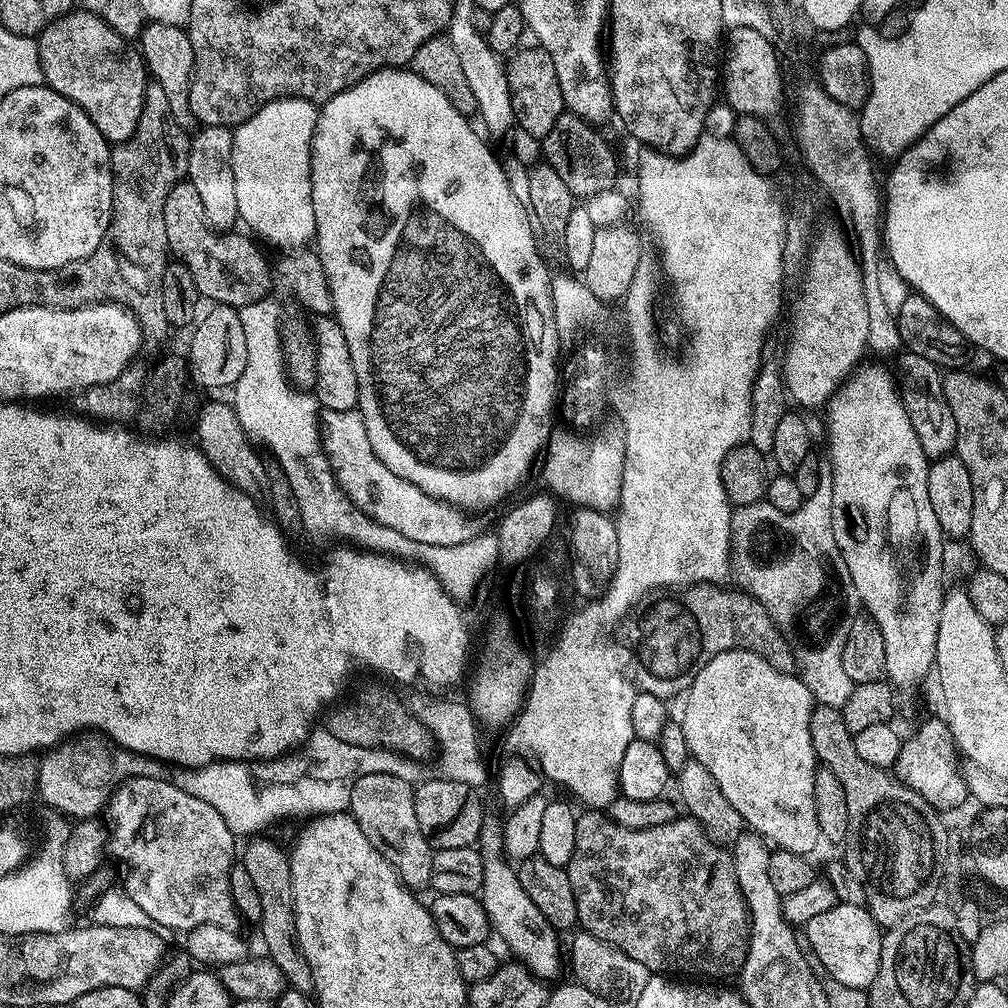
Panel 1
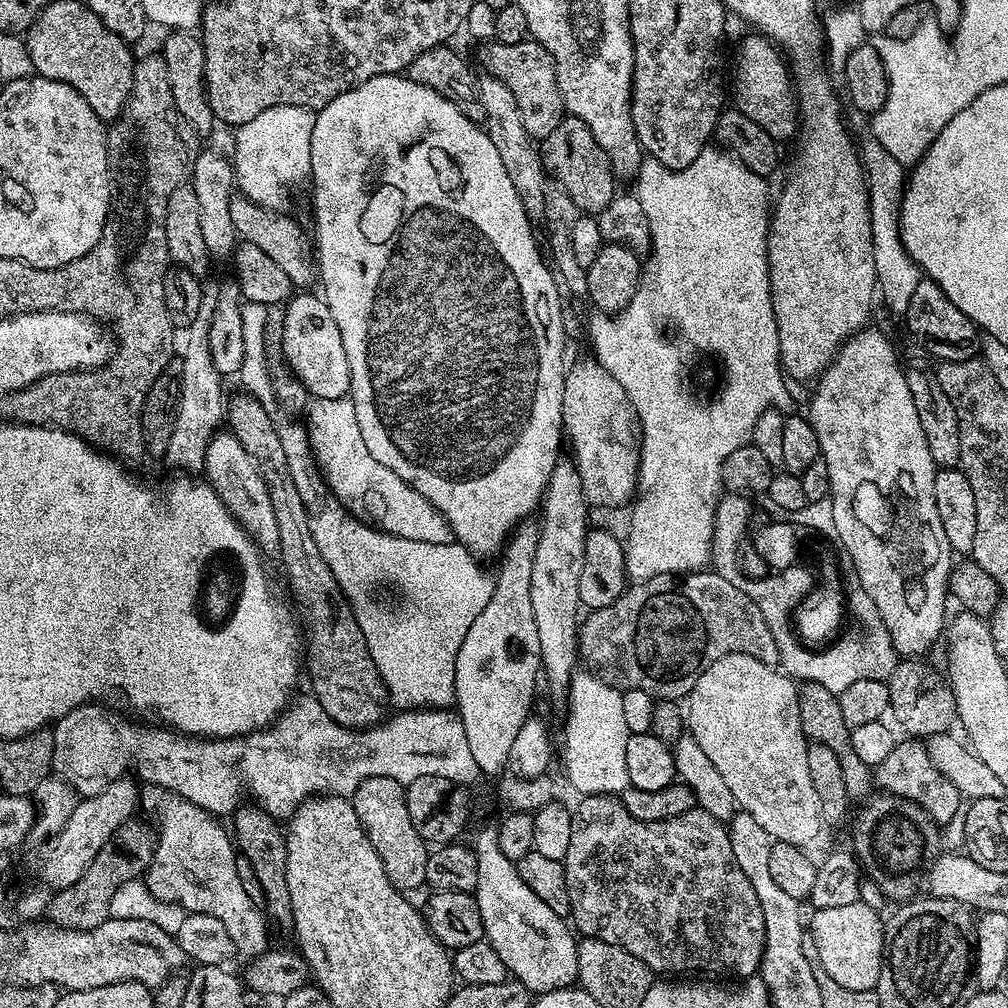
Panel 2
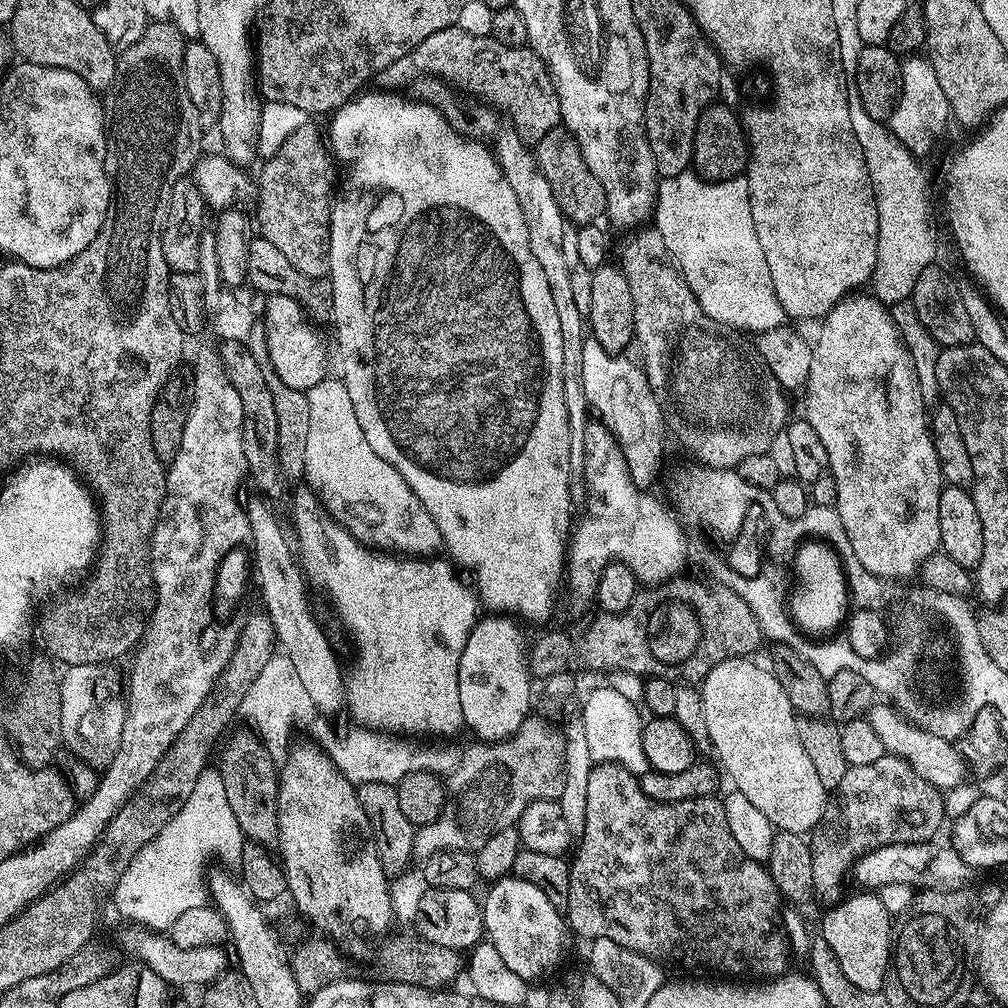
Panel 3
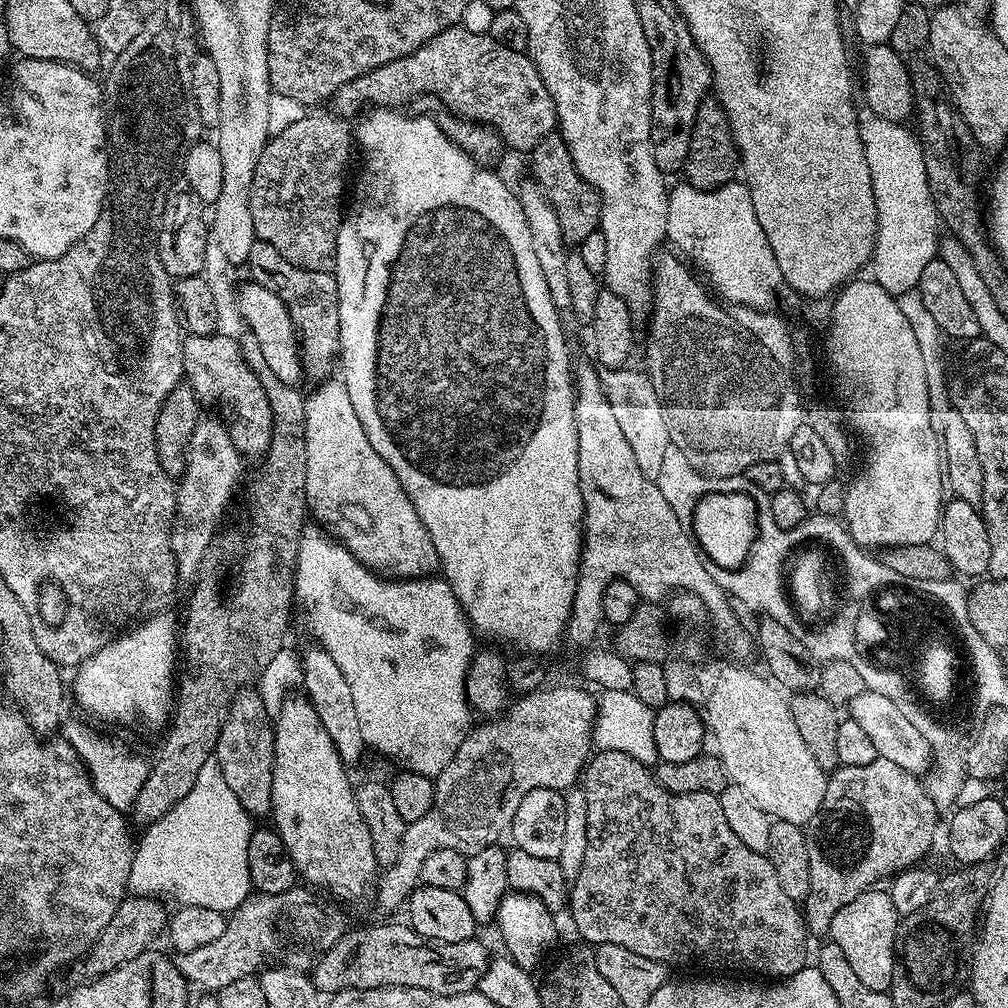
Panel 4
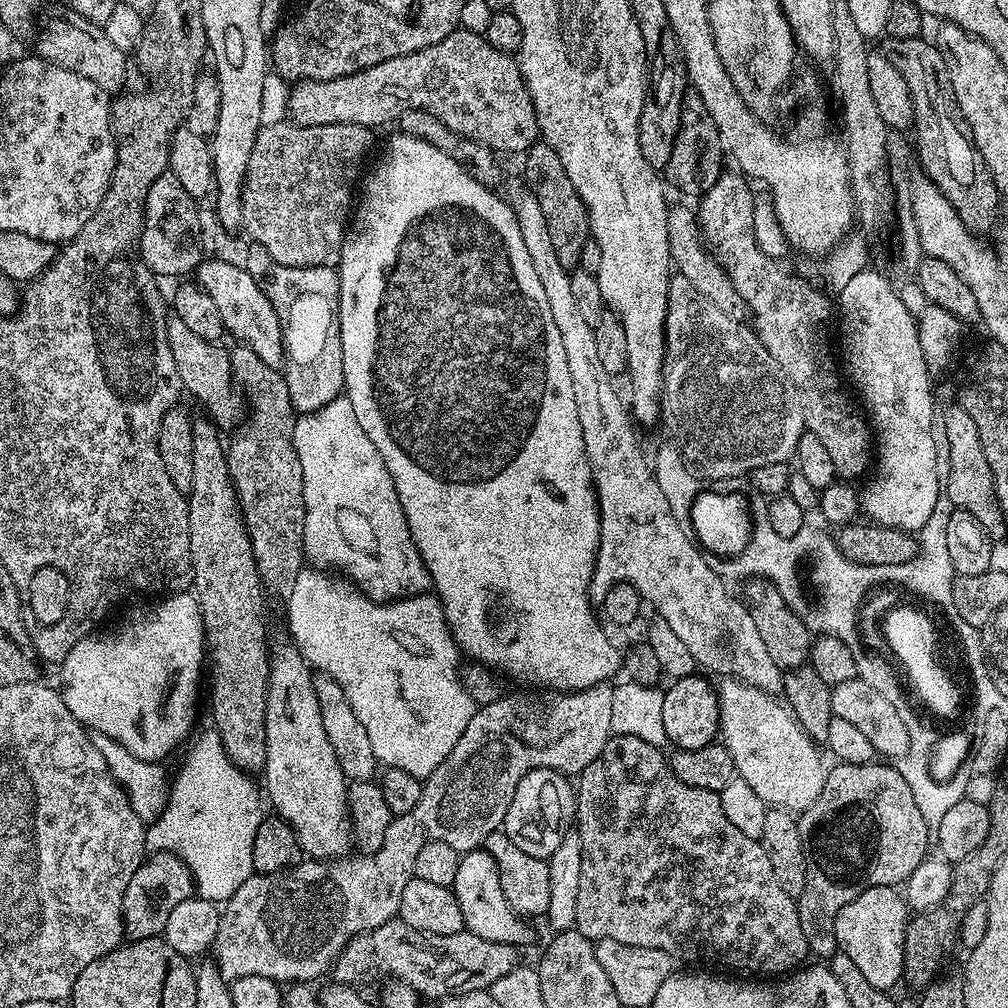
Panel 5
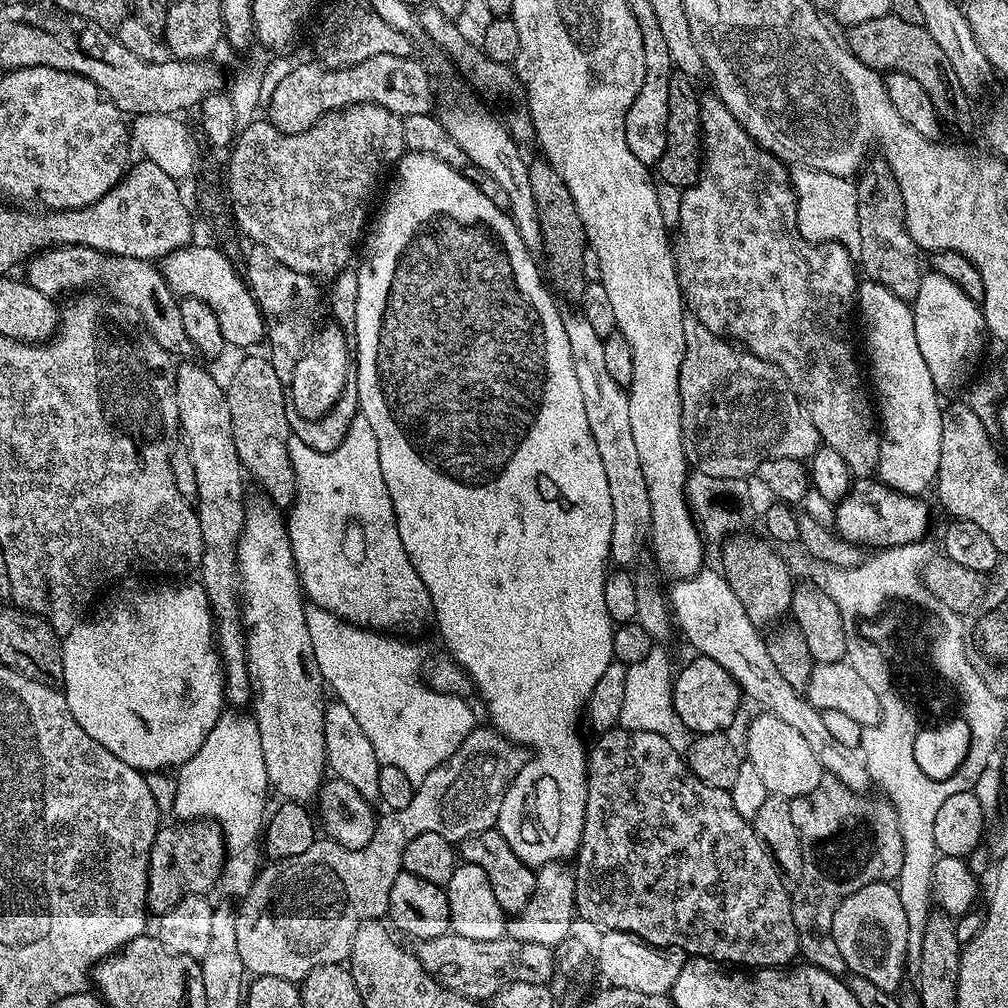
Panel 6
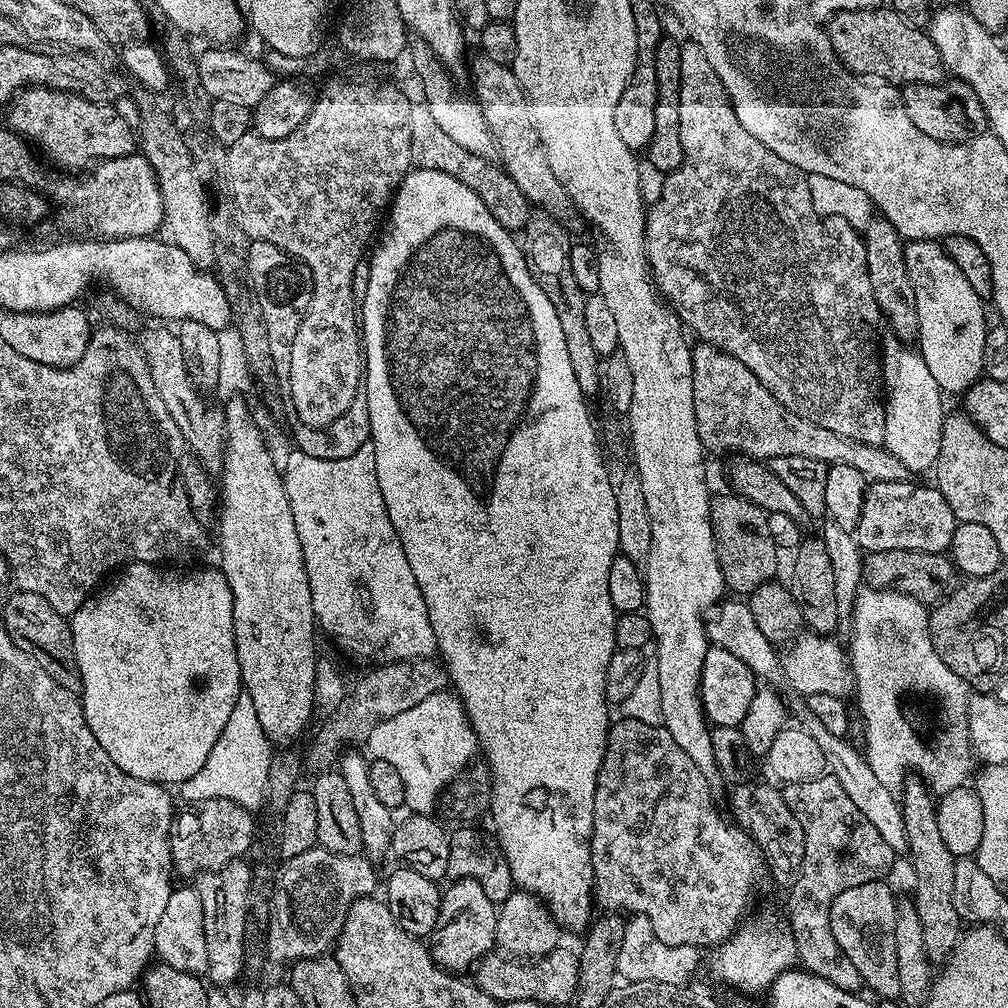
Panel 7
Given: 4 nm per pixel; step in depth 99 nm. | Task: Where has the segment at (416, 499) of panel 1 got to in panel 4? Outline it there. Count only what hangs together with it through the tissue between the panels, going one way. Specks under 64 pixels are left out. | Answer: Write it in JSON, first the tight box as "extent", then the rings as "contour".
{"extent":[304,378,440,580],"contour":[[[328,378],[321,388],[307,393],[304,405],[306,438],[306,498],[311,515],[358,562],[385,578],[418,580],[440,568],[438,550],[430,542],[414,502],[402,490],[402,482],[370,446],[343,379]]]}

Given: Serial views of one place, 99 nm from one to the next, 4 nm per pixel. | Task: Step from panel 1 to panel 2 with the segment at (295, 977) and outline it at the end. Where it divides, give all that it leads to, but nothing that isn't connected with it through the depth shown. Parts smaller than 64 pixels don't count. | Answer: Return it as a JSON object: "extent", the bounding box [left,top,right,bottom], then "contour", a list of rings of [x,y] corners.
{"extent":[234,806,292,926],"contour":[[[241,806],[236,809],[234,819],[236,819],[236,832],[234,828],[234,844],[239,855],[250,862],[251,869],[254,870],[254,878],[258,878],[258,886],[262,886],[264,895],[263,907],[267,915],[273,921],[277,920],[285,926],[292,922],[292,903],[290,902],[290,882],[286,882],[286,854],[288,853],[288,842],[286,832],[278,825],[277,817],[271,816],[259,806]]]}

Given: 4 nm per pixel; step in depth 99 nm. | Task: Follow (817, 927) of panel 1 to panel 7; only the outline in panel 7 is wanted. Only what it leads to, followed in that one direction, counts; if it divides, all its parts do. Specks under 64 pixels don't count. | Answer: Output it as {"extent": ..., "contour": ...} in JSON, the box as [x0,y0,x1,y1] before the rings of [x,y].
{"extent":[830,880,900,1000],"contour":[[[884,880],[874,882],[862,882],[862,886],[850,886],[850,890],[842,890],[838,898],[830,906],[830,930],[834,934],[834,942],[854,962],[858,969],[863,987],[877,992],[877,997],[886,1000],[896,1000],[900,995],[898,986],[898,957],[894,951],[894,918],[896,917],[897,893],[892,893],[892,888]]]}

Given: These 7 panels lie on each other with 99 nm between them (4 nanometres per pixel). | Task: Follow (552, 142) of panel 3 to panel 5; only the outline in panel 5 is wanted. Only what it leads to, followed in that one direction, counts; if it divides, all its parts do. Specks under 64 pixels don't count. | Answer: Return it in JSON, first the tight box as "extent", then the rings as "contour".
{"extent":[523,142,590,270],"contour":[[[537,142],[523,153],[524,180],[527,191],[538,198],[538,206],[542,206],[542,215],[546,218],[546,226],[550,229],[550,239],[554,251],[558,254],[558,262],[563,268],[572,270],[579,265],[582,258],[582,248],[590,238],[588,230],[588,211],[574,190],[574,182],[570,182],[566,170],[562,170],[562,158],[552,147],[543,142]]]}

